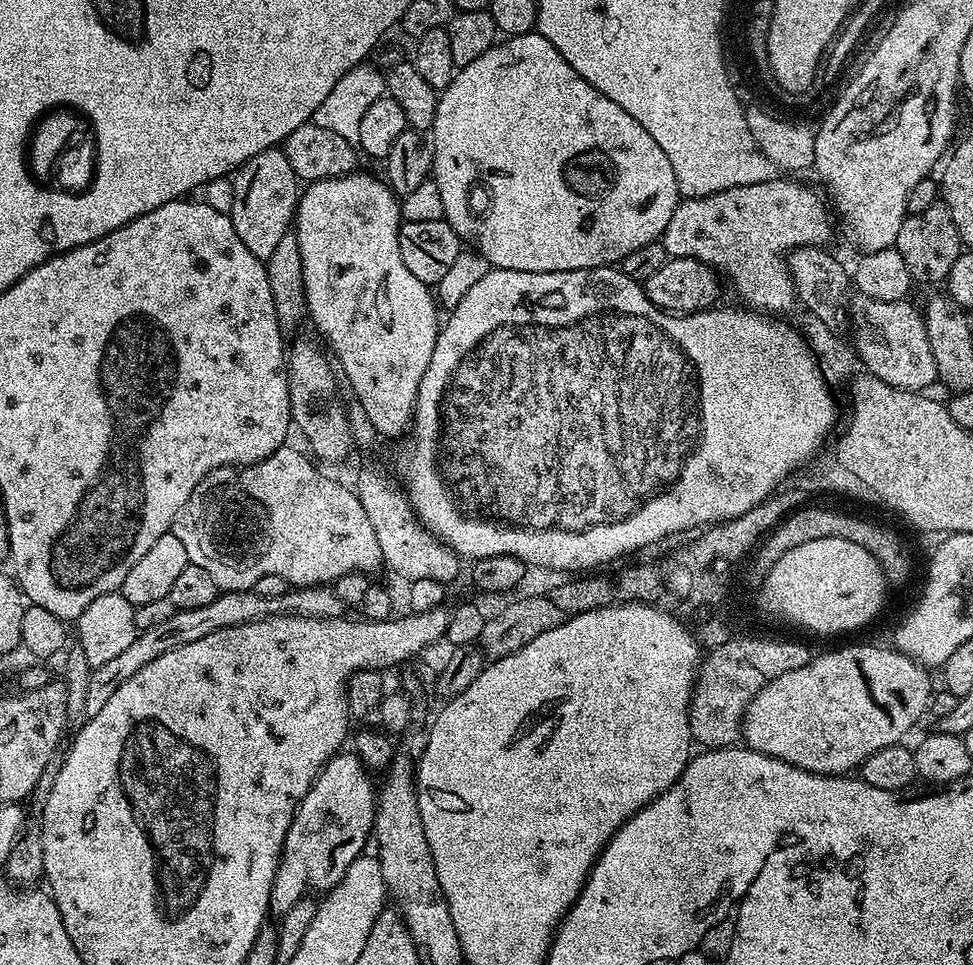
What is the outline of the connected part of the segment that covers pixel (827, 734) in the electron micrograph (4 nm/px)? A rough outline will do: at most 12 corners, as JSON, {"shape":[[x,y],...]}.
{"shape":[[895,647],[813,655],[748,704],[747,747],[842,776],[929,711]]}

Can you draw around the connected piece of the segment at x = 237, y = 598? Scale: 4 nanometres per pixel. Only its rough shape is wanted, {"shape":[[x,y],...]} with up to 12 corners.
{"shape":[[328,586],[281,597],[221,591],[207,606],[177,608],[91,669],[86,718],[142,666],[214,630],[267,616],[340,616]]}

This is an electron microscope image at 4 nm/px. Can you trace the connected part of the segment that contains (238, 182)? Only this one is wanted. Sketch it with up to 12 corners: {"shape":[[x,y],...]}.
{"shape":[[283,147],[231,181],[238,238],[266,262],[296,219],[298,181]]}

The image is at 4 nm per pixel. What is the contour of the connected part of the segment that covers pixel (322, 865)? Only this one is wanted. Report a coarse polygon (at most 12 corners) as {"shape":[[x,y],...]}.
{"shape":[[328,759],[286,830],[268,907],[326,894],[370,836],[369,773]]}

